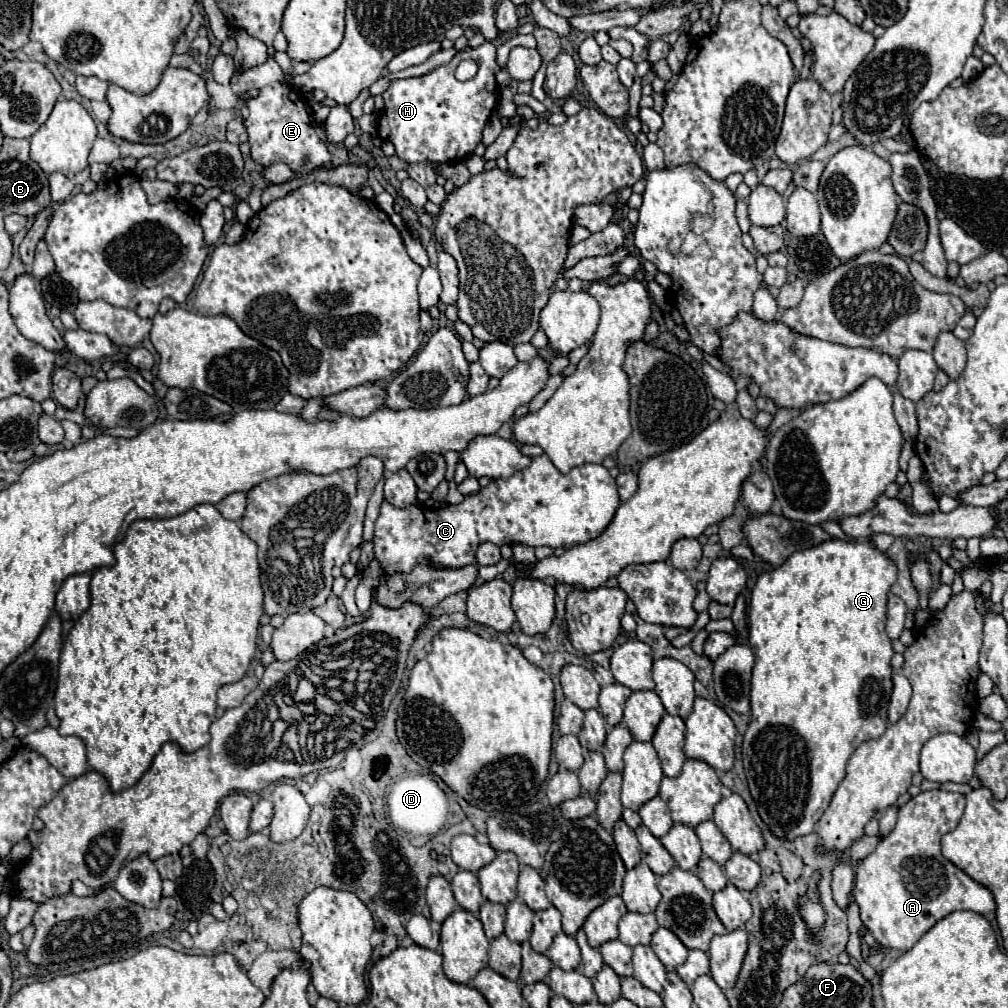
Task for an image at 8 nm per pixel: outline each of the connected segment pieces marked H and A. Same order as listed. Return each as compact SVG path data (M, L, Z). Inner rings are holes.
M484 42L476 50L456 54L446 66L434 68L426 76L394 80L382 94L384 112L378 120L378 134L382 140L394 144L396 156L408 164L406 172L420 186L432 186L436 182L438 168L444 162L464 160L482 142L482 128L498 102L498 86L494 80L494 72L498 70L496 48L494 44ZM466 58L476 60L478 72L472 80L460 82L454 72Z
M926 790L918 796L910 798L900 810L898 810L898 822L896 828L880 840L876 850L858 864L856 878L854 878L854 890L852 896L860 906L860 918L862 924L870 928L876 942L884 948L896 948L896 950L910 950L920 936L924 936L938 920L948 916L956 910L972 910L978 914L990 914L996 910L996 902L992 892L982 886L980 882L972 880L966 872L962 872L958 866L954 866L950 860L946 860L940 852L940 838L942 834L954 830L958 826L962 812L964 812L964 796L958 792L944 792L944 790Z

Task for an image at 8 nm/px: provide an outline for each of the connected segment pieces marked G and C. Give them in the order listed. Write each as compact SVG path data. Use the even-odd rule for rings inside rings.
M830 538L818 546L794 552L786 558L782 566L778 566L772 572L764 572L758 576L756 586L752 588L752 598L750 598L750 610L748 610L748 624L750 624L750 648L756 656L756 664L752 670L752 690L750 690L750 706L752 706L752 718L748 724L748 730L744 734L744 744L742 744L742 762L744 762L744 772L748 778L750 794L756 800L758 812L762 820L770 826L770 830L780 836L794 840L796 836L810 834L824 814L826 806L830 804L830 798L838 784L842 782L846 774L846 762L852 756L852 752L866 742L866 738L878 738L884 734L888 718L888 702L890 702L890 690L892 690L892 668L890 668L890 658L894 654L890 638L886 636L886 602L888 602L888 592L892 584L896 582L896 566L894 562L874 548L872 540L840 540L840 538Z
M542 454L532 458L532 464L526 470L510 476L508 480L490 480L488 486L480 488L476 494L464 496L460 504L444 504L436 510L426 510L424 506L410 504L408 508L396 508L390 502L382 502L380 514L374 524L374 558L380 562L384 574L412 572L416 564L430 564L432 568L462 568L476 562L476 548L482 542L496 542L498 546L514 546L524 544L530 548L550 546L550 548L570 548L574 544L584 544L610 524L614 518L614 510L620 506L618 488L614 486L614 478L602 464L582 464L562 474L552 460Z

